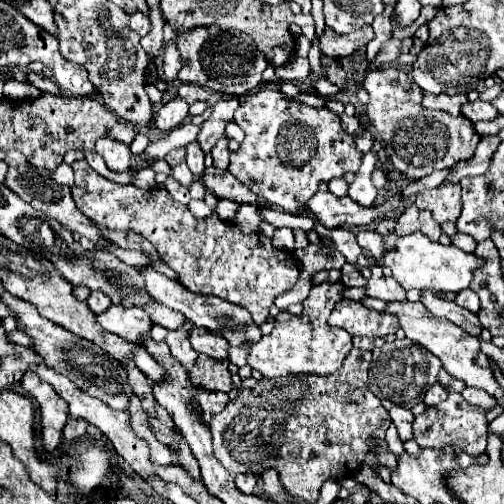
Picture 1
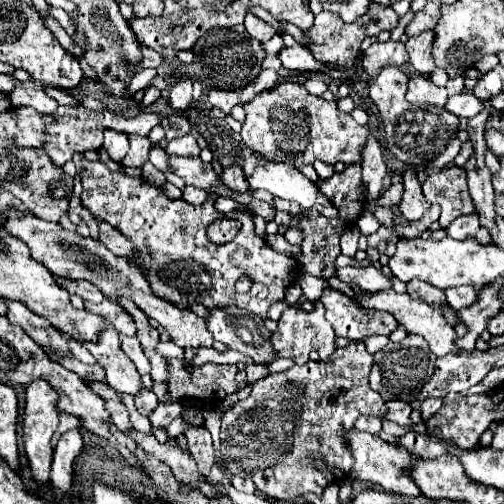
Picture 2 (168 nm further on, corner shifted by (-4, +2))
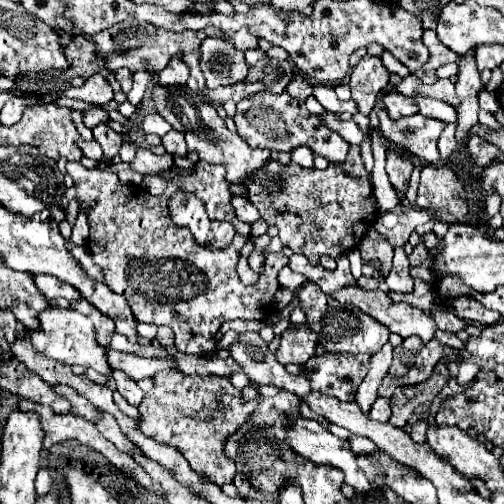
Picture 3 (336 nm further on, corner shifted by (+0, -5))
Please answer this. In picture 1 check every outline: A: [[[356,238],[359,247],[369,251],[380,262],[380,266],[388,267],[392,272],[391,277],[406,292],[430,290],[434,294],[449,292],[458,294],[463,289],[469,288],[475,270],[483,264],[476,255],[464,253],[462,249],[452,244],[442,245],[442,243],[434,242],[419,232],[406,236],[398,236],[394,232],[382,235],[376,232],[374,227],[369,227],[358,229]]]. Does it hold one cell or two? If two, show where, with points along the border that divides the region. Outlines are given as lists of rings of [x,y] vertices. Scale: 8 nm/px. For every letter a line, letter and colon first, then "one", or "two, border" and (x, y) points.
A: one

